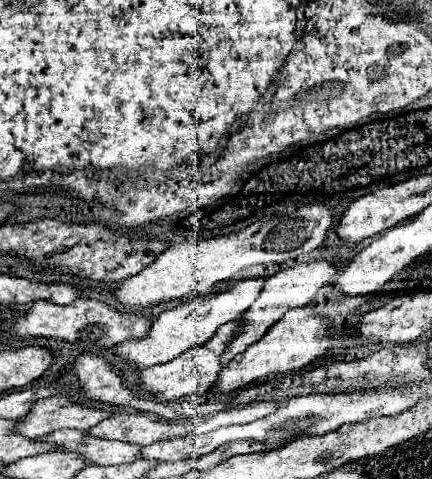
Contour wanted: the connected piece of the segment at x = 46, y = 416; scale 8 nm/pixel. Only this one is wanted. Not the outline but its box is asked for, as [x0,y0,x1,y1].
[17,396,111,438]

